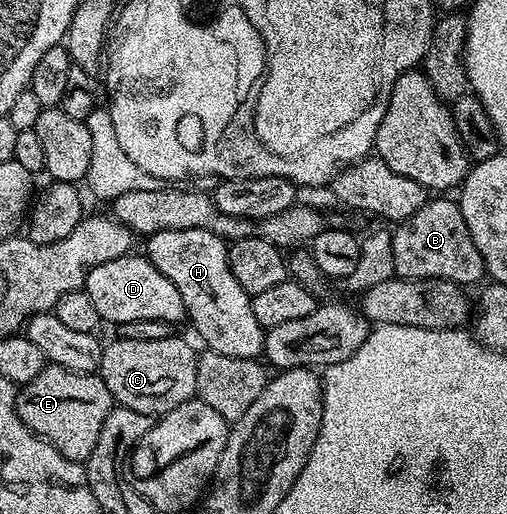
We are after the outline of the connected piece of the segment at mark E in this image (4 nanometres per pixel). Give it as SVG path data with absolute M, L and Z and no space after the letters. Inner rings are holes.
M46 365L39 373L39 377L35 377L30 383L24 384L17 392L17 416L20 417L27 425L27 429L31 429L37 434L38 439L45 439L55 449L59 449L59 453L63 453L63 457L67 457L70 463L84 464L85 460L91 457L91 449L95 449L95 441L99 441L99 433L103 430L103 421L107 421L107 417L114 409L113 395L107 389L107 385L101 380L100 374L90 373L84 375L78 371L68 371L66 367L59 367L56 365Z

